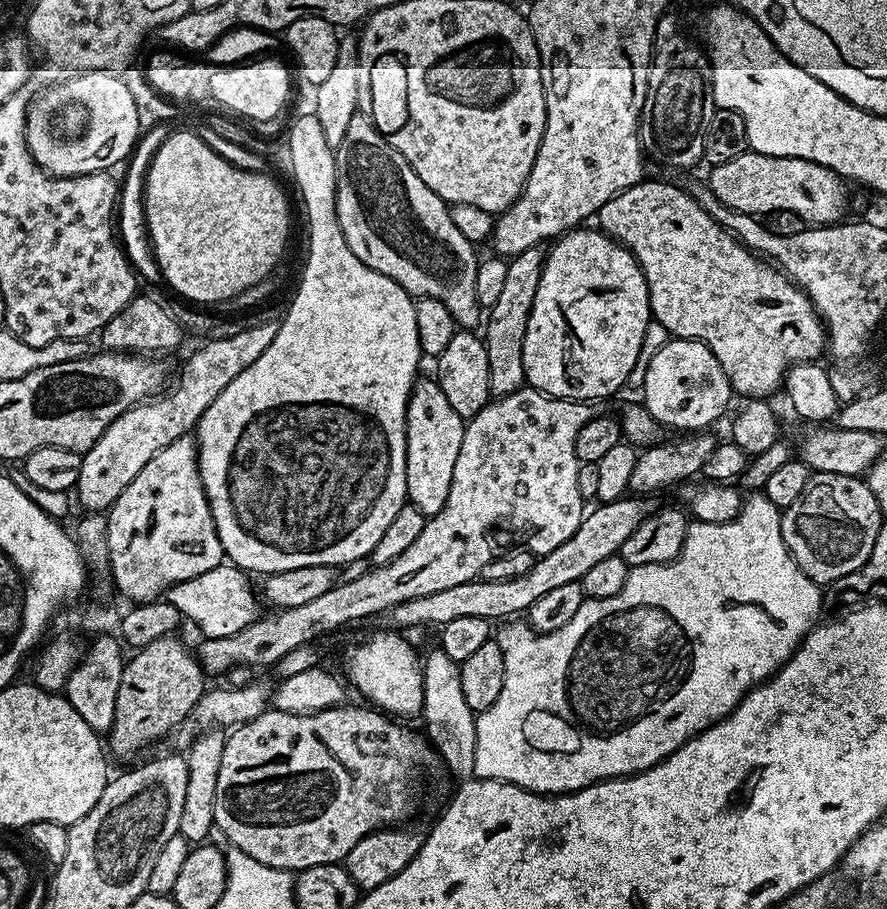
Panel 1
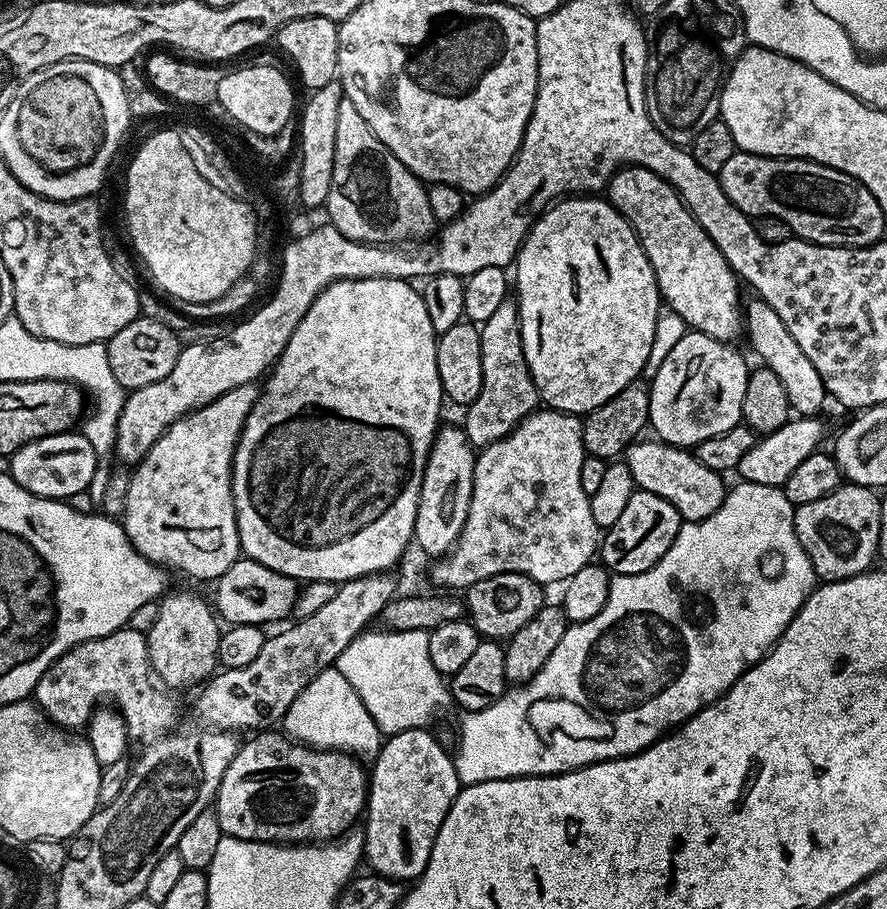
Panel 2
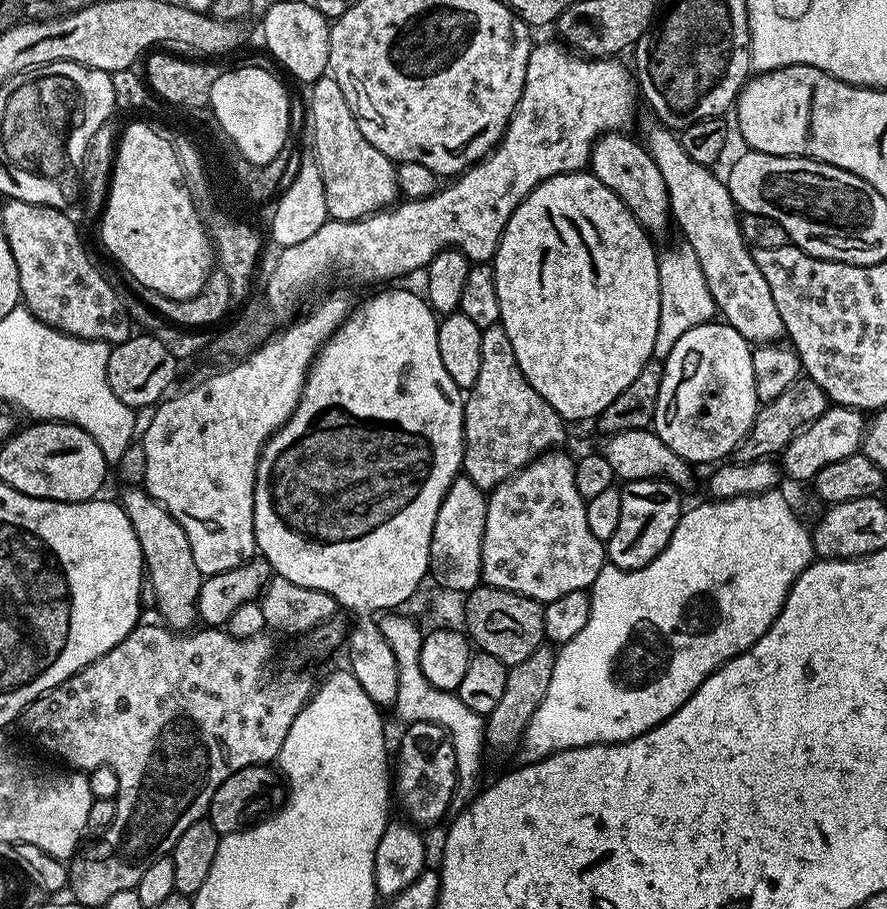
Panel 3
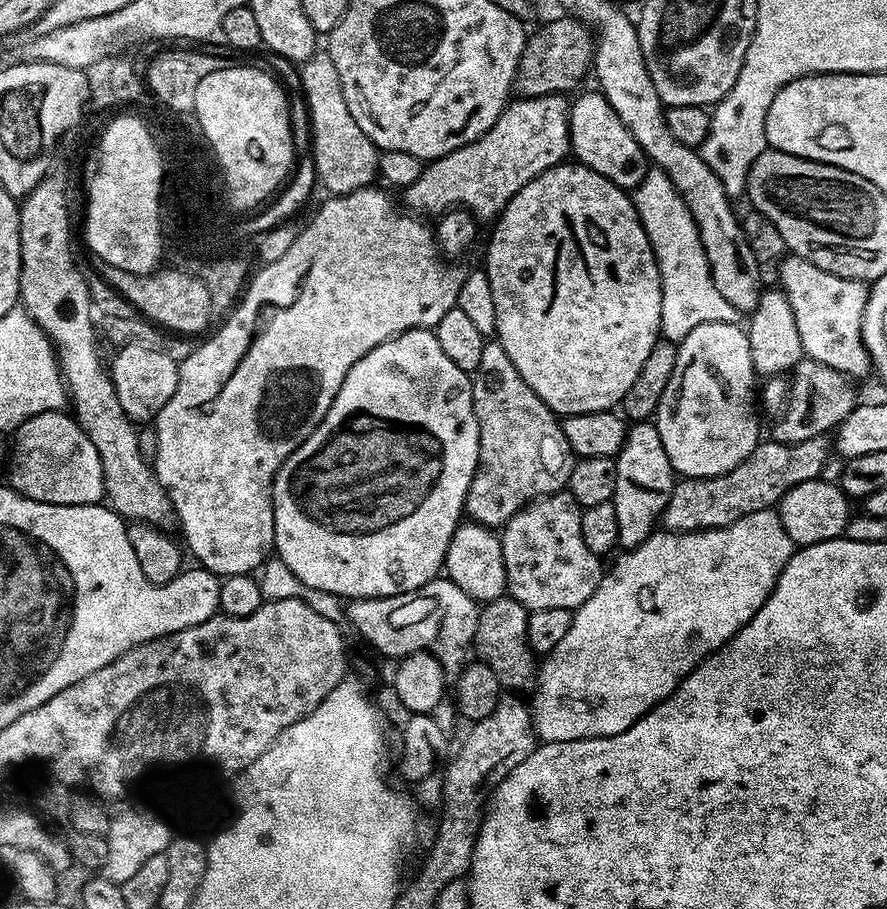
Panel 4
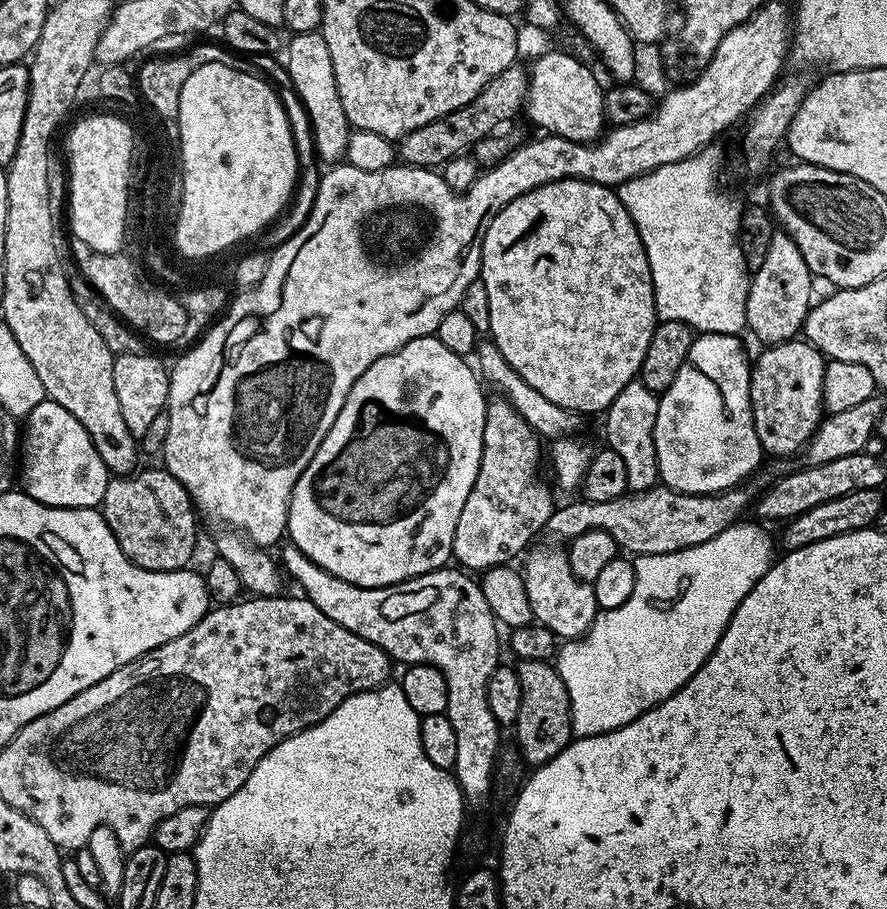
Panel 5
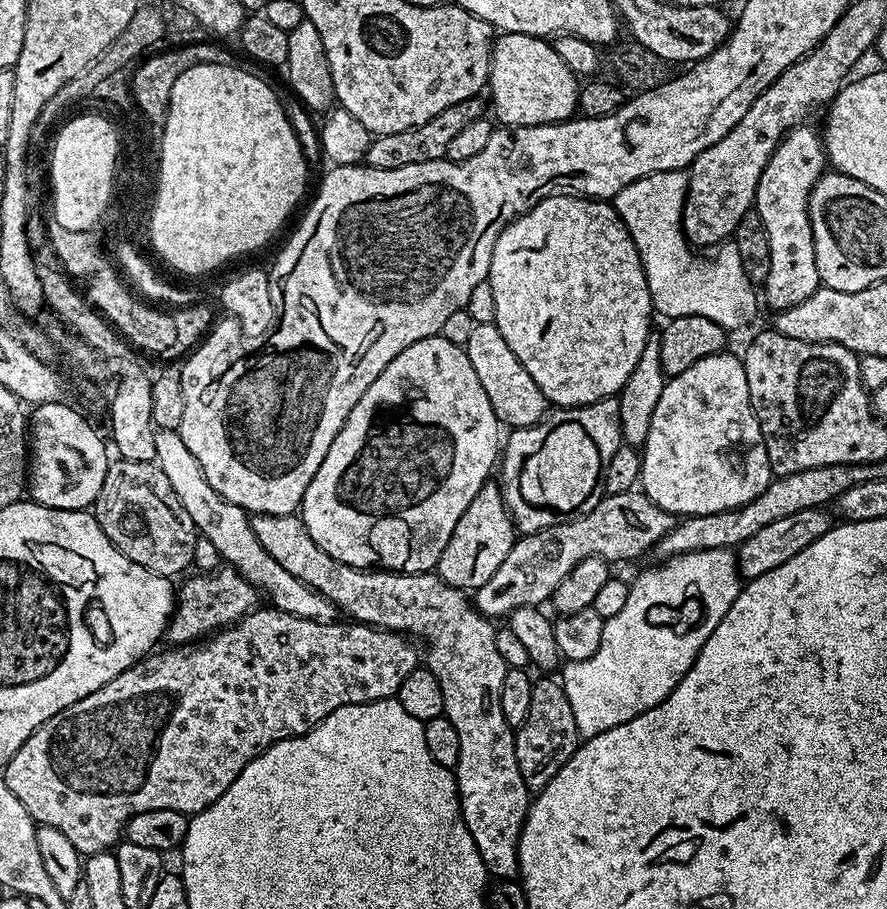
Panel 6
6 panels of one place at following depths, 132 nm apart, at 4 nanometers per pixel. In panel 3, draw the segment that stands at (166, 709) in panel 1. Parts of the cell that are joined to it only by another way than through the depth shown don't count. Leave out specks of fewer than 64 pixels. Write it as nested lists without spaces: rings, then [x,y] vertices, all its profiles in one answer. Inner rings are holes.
[[[128,486],[123,490],[125,492],[118,496],[118,503],[130,518],[130,526],[134,526],[134,534],[140,543],[140,554],[146,565],[146,580],[154,586],[156,595],[155,611],[160,612],[159,619],[167,627],[178,632],[189,631],[198,620],[196,603],[206,579],[204,573],[198,570],[194,562],[194,550],[190,550],[190,538],[186,538],[186,530],[182,530],[182,526],[178,526],[178,522],[172,515],[150,493],[144,491],[143,487]]]

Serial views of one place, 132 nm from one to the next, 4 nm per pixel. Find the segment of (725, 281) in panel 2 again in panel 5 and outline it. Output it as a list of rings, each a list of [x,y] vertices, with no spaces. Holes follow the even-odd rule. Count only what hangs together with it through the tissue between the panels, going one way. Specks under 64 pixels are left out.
[[[548,52],[530,64],[526,116],[545,133],[590,144],[600,139],[606,128],[604,93],[596,76],[576,56],[568,52]]]

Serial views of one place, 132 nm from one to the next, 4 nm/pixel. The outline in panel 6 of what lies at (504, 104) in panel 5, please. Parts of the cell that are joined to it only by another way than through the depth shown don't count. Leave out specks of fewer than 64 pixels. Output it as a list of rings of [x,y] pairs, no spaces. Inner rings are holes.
[[[480,98],[463,100],[450,106],[450,110],[442,110],[442,114],[434,114],[434,118],[430,118],[430,122],[422,122],[422,126],[414,126],[398,134],[373,135],[363,163],[378,170],[398,170],[398,166],[445,159],[449,155],[448,147],[463,134],[464,128],[470,127],[483,114],[484,108],[486,112],[485,101],[484,104],[482,101]]]

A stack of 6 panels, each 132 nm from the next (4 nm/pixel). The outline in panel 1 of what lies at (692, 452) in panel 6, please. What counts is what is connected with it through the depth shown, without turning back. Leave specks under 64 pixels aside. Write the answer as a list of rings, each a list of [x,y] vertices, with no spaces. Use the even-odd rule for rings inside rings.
[[[669,339],[654,359],[650,362],[650,370],[646,370],[646,382],[642,389],[642,403],[648,413],[665,429],[686,428],[682,430],[704,430],[712,424],[728,408],[728,403],[734,400],[732,383],[726,378],[718,358],[700,340]]]

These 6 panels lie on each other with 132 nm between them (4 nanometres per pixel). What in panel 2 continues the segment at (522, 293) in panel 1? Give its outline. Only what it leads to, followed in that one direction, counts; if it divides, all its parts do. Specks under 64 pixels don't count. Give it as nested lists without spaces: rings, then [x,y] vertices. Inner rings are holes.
[[[509,298],[498,306],[491,318],[479,325],[482,342],[482,390],[474,402],[467,405],[462,421],[466,438],[479,450],[506,438],[526,417],[537,411],[541,403],[540,392],[534,386],[532,375],[522,350],[520,311],[515,299]]]

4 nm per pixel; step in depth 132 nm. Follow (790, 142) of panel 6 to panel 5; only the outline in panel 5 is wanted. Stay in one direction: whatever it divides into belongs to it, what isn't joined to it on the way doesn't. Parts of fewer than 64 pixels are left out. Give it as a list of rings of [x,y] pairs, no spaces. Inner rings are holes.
[[[783,230],[773,231],[770,251],[766,254],[766,259],[762,262],[762,266],[758,266],[758,270],[751,273],[750,276],[748,297],[746,298],[747,331],[749,333],[752,331],[764,346],[797,339],[801,335],[804,319],[808,317],[808,309],[814,303],[812,283],[814,283],[812,271],[806,266],[806,258],[802,254],[802,250],[798,250],[794,238],[790,238]]]

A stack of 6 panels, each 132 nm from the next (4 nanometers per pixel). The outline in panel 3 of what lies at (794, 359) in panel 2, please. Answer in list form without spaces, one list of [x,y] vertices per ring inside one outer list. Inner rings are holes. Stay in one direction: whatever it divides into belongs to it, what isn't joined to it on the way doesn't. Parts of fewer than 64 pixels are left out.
[[[649,118],[643,122],[642,130],[643,143],[658,170],[662,170],[662,178],[668,187],[671,219],[680,227],[683,243],[689,244],[694,254],[698,254],[706,286],[710,286],[710,294],[723,323],[738,330],[738,334],[753,346],[777,343],[785,335],[782,314],[778,314],[770,285],[762,278],[762,270],[758,270],[758,262],[752,257],[752,248],[744,239],[738,209],[728,193],[727,183],[721,177],[719,180],[709,165],[694,162],[694,158],[682,150],[679,135],[659,121]]]

